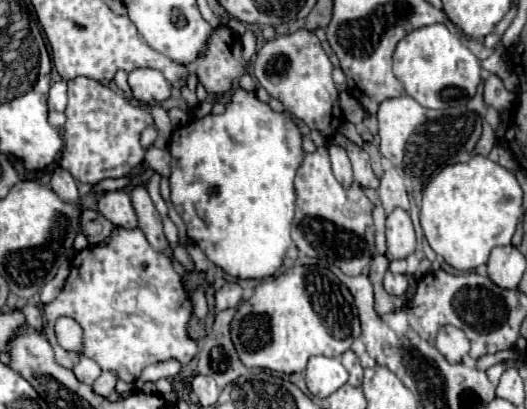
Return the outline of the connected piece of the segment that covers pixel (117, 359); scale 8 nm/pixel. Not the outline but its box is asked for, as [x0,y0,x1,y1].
[43,227,197,383]

